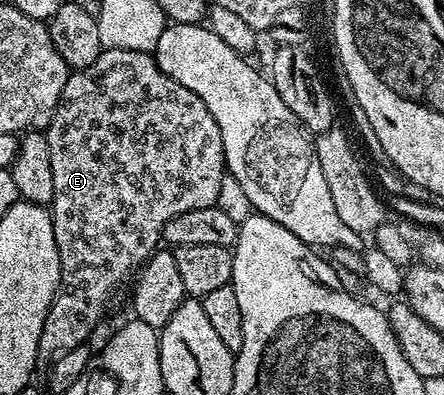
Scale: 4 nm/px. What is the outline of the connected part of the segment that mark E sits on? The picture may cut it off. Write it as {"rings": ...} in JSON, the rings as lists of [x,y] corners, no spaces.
{"rings":[[[107,47],[91,65],[74,70],[69,76],[67,85],[63,85],[59,105],[51,117],[45,136],[51,149],[51,177],[55,177],[51,214],[55,229],[55,245],[59,249],[61,280],[59,289],[55,293],[55,301],[47,313],[47,321],[43,321],[43,333],[39,333],[37,358],[42,364],[52,365],[59,357],[63,357],[63,353],[75,349],[75,345],[83,345],[92,340],[93,330],[100,325],[109,298],[116,293],[117,286],[125,278],[128,280],[141,264],[158,250],[162,242],[161,234],[167,221],[171,221],[171,217],[179,217],[179,213],[191,213],[191,209],[207,209],[217,206],[219,187],[223,185],[223,177],[227,174],[227,168],[223,153],[223,137],[219,133],[219,125],[215,125],[215,117],[211,117],[211,109],[207,109],[207,105],[203,105],[203,101],[199,101],[199,97],[195,97],[191,89],[179,85],[179,81],[162,73],[156,58],[148,51]]]}

